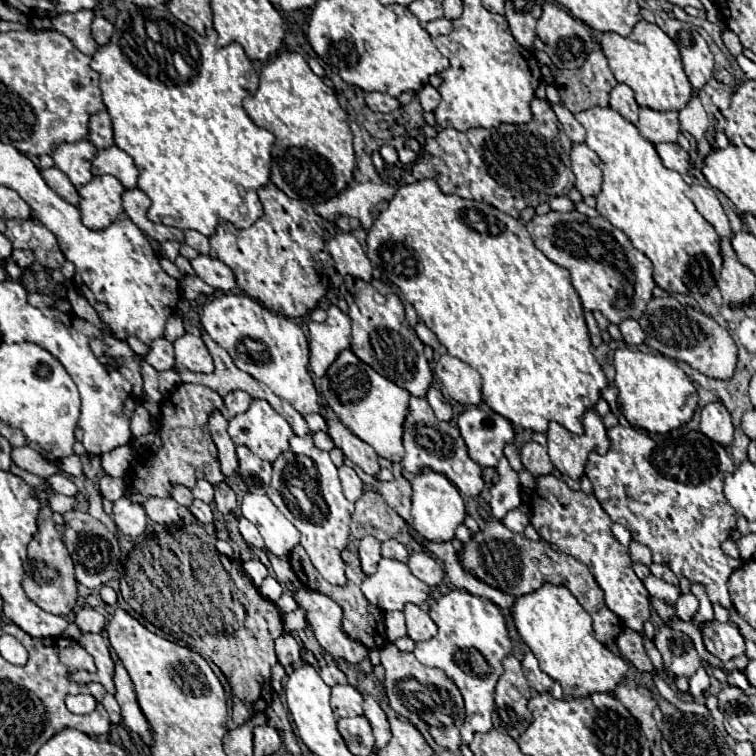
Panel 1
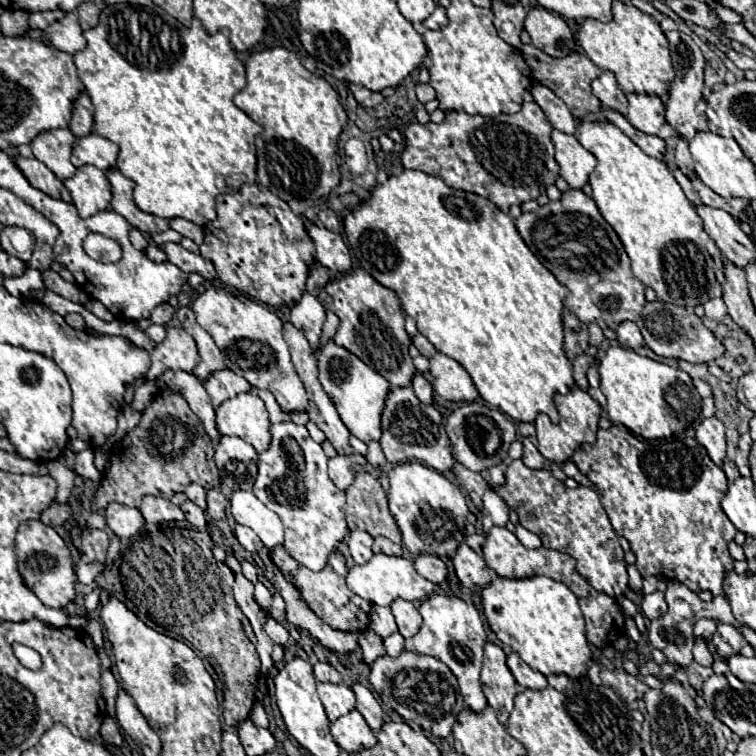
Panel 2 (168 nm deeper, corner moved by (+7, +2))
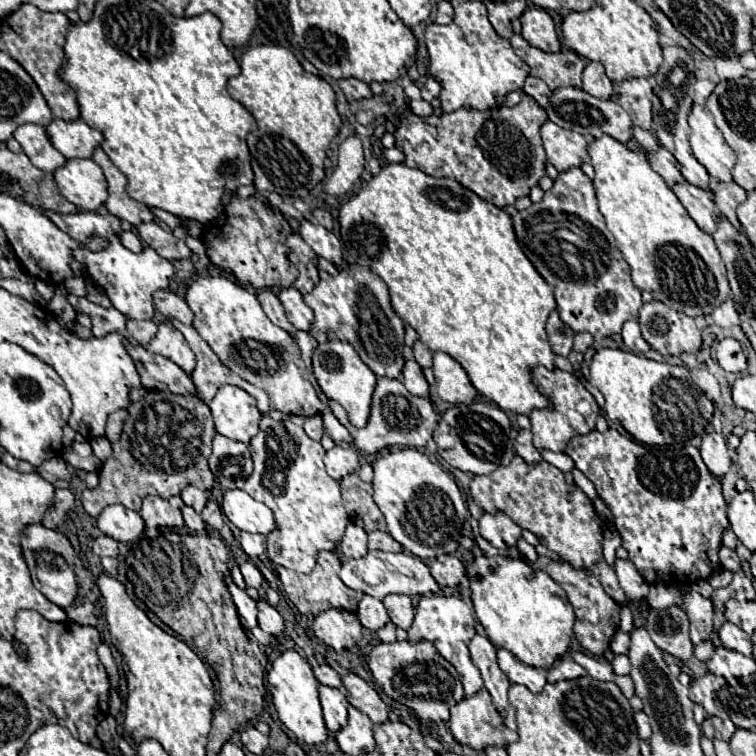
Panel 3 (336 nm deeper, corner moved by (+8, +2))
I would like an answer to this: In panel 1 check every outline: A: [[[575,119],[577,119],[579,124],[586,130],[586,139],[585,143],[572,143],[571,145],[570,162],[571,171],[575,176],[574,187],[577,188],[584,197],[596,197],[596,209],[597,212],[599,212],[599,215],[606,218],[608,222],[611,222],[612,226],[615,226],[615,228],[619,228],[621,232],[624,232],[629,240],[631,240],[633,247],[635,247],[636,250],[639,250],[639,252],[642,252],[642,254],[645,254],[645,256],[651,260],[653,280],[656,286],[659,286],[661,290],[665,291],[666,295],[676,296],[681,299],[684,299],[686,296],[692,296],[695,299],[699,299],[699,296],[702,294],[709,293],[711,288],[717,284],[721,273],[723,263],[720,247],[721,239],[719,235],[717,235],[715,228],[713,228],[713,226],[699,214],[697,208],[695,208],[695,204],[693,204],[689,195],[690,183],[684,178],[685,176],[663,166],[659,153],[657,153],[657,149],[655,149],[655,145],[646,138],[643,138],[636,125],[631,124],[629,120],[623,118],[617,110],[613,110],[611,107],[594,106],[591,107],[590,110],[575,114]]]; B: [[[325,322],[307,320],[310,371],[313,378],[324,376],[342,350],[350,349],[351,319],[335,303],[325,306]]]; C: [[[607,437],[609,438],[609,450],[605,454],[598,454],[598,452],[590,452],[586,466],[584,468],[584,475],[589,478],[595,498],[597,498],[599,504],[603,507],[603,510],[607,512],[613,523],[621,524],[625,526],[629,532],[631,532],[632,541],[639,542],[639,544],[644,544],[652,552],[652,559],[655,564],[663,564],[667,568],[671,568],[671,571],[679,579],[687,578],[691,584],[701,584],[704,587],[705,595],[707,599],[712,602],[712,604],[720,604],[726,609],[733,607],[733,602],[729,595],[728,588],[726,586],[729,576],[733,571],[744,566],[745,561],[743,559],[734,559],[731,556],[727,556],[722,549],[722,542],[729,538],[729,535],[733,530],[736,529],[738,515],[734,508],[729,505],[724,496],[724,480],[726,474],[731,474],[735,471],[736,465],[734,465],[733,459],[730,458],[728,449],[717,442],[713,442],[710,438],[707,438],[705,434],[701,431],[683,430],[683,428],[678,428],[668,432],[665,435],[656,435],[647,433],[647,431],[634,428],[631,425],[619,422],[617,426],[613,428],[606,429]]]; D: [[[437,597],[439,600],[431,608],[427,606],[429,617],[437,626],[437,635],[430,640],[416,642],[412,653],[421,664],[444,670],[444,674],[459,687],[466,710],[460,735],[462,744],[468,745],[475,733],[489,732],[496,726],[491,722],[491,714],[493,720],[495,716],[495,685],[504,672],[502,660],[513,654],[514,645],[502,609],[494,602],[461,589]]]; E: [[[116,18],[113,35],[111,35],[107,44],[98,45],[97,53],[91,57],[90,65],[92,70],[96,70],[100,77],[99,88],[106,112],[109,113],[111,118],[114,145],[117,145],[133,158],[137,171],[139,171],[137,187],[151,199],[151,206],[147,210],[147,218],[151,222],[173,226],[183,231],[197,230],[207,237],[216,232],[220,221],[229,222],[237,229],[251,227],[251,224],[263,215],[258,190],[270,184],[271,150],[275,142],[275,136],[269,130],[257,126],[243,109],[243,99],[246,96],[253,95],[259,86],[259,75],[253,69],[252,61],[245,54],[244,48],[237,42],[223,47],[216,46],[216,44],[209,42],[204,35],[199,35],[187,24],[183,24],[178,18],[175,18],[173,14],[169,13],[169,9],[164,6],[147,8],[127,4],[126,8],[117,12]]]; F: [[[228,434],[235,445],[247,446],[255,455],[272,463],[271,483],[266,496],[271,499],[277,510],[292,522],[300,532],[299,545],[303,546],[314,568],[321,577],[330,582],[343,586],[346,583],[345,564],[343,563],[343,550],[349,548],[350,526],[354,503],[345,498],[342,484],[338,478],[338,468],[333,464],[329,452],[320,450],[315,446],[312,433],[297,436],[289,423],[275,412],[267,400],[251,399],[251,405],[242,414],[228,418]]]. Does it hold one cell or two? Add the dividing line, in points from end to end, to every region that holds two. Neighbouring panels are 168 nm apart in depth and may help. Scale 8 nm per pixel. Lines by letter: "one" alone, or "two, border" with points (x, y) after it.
A: two, border (584, 143), (599, 159), (602, 182), (596, 197)
B: one
C: one
D: one
E: one
F: two, border (294, 434), (288, 440), (287, 448), (272, 463)

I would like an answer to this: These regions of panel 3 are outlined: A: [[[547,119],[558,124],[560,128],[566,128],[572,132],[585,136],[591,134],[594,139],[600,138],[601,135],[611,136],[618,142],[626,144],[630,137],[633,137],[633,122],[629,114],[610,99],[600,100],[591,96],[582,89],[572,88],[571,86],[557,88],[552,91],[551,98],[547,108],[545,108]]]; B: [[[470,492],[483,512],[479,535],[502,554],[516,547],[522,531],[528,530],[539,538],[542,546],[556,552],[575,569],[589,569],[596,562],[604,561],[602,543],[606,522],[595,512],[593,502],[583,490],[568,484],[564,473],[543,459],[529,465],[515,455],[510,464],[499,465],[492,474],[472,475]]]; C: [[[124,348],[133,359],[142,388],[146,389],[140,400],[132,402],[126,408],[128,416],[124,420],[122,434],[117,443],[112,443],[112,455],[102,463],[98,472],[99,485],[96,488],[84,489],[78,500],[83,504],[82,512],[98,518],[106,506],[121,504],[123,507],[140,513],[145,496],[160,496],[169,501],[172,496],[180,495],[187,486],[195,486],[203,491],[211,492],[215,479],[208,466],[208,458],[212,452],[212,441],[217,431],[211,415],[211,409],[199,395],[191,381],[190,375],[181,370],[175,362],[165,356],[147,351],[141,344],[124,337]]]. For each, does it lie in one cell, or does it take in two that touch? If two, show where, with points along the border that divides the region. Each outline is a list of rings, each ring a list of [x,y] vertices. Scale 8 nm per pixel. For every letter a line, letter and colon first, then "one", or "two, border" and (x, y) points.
A: one
B: two, border (483, 513), (485, 511), (489, 513), (502, 511), (522, 530)
C: two, border (146, 390), (158, 389), (168, 390), (173, 393), (195, 394)

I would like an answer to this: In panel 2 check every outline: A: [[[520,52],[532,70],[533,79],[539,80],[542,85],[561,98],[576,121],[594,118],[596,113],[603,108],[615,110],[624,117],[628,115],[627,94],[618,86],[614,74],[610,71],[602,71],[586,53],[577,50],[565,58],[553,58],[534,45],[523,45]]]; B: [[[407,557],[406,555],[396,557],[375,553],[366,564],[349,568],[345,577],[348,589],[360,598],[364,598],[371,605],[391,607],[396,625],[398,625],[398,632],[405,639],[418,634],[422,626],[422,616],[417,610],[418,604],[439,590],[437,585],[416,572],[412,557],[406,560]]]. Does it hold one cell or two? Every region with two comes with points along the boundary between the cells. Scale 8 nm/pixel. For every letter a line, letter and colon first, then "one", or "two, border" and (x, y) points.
A: two, border (602, 71), (591, 82), (590, 86), (593, 95), (604, 107)
B: two, border (417, 604), (407, 599), (397, 598), (391, 606)

